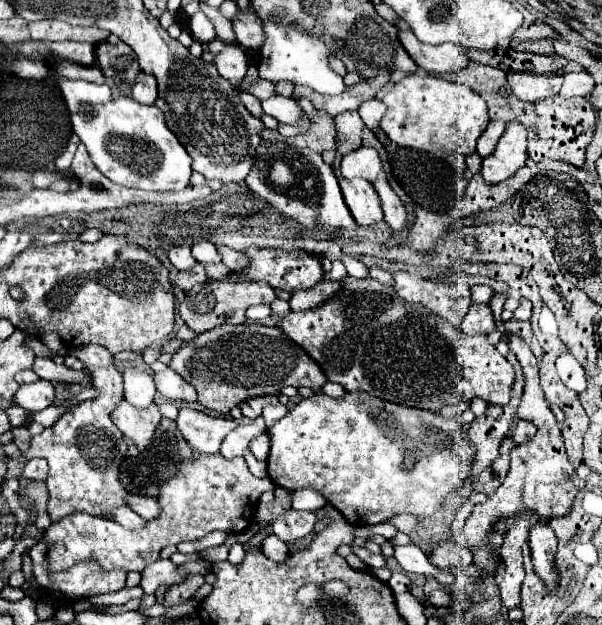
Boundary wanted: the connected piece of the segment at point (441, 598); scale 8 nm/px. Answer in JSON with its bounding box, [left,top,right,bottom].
[427,590,453,608]

